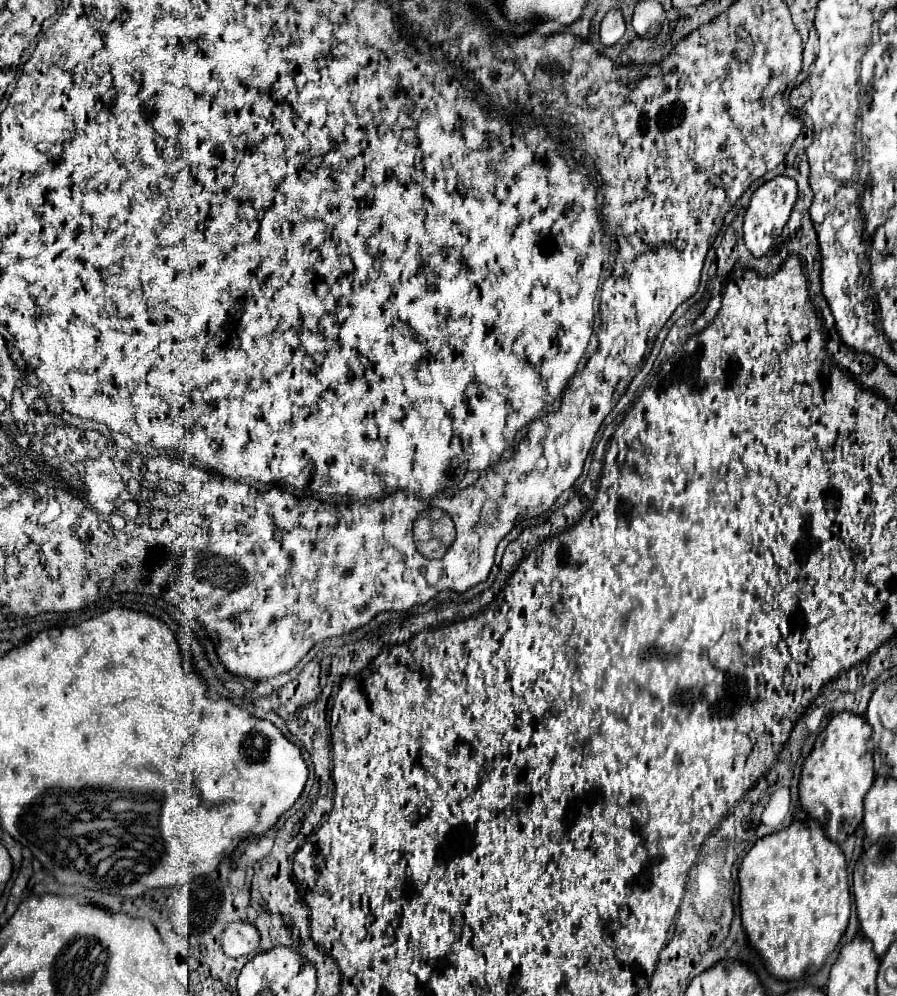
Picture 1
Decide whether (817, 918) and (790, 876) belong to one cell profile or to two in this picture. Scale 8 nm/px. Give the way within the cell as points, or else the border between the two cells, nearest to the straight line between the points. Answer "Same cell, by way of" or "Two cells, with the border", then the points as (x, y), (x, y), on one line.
Same cell, by way of (820, 912)

